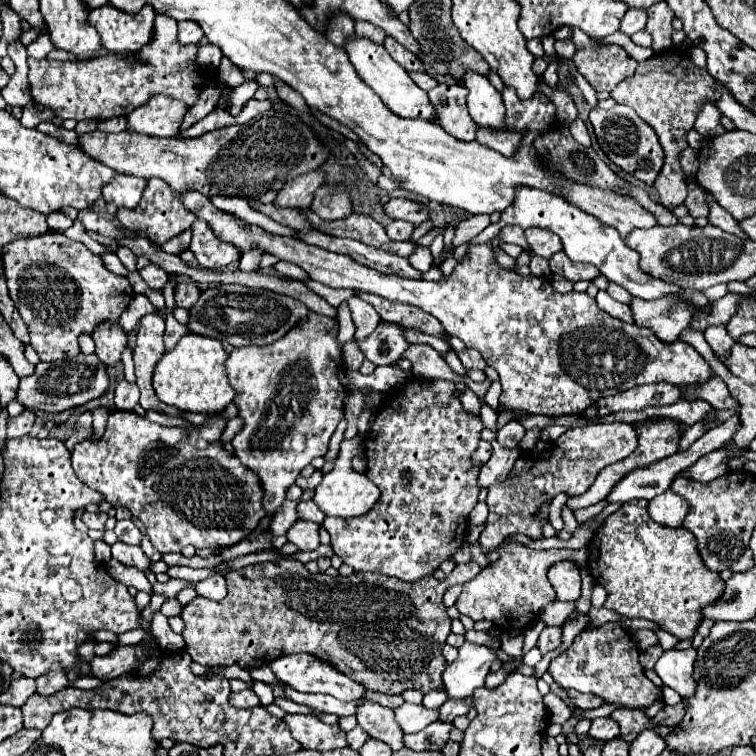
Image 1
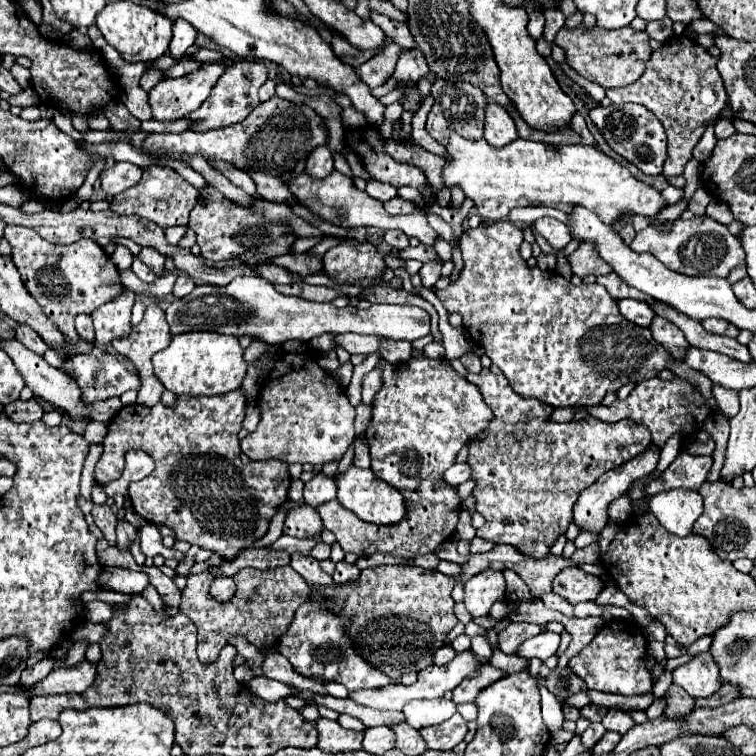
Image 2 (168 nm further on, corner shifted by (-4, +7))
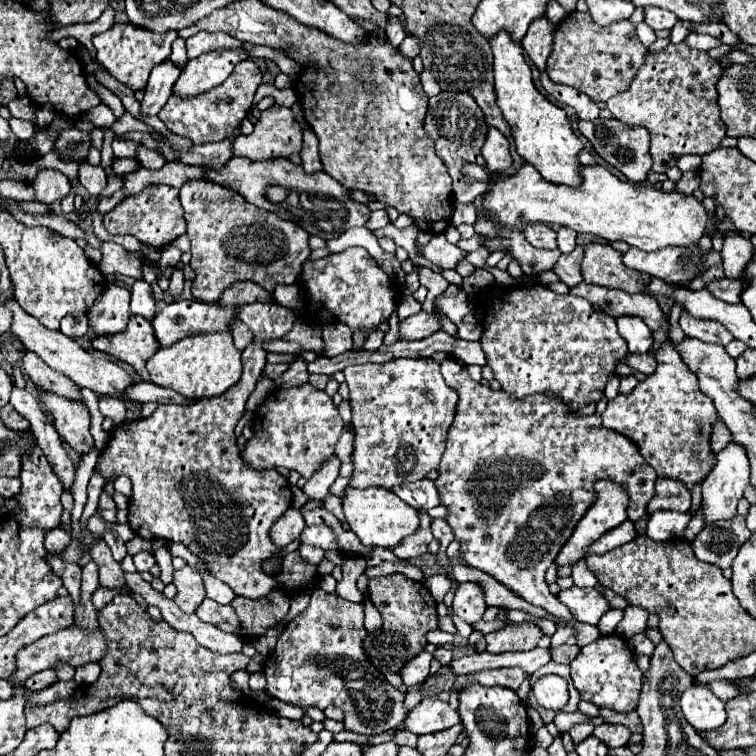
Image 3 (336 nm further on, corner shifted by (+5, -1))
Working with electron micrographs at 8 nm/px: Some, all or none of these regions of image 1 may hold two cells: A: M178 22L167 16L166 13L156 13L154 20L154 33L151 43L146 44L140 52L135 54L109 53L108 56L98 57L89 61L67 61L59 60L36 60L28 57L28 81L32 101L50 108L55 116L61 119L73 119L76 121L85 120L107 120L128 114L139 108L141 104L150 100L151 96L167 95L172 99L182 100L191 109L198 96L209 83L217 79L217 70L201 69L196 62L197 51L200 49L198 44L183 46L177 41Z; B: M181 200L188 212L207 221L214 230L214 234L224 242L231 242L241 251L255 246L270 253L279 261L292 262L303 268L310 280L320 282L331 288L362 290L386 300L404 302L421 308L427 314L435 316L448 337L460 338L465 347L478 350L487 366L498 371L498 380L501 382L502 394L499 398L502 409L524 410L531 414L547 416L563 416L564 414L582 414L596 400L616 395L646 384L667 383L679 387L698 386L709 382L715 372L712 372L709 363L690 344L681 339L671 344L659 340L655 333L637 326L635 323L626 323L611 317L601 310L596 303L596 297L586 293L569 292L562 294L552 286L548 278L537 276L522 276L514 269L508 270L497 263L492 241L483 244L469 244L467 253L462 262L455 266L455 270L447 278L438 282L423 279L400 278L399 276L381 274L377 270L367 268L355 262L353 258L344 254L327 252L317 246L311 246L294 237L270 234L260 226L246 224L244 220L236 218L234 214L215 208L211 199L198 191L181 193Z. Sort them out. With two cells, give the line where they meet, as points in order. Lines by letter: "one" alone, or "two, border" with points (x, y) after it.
A: one
B: one

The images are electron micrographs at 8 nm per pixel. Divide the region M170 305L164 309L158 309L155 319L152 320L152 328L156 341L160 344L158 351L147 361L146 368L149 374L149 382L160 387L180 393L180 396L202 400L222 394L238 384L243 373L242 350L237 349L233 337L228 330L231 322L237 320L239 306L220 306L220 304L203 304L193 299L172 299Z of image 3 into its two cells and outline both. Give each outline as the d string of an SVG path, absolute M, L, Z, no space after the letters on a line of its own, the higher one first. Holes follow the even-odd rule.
M172 299L170 305L164 309L158 309L155 319L152 320L152 328L156 341L160 347L170 347L183 337L198 333L215 333L219 330L227 330L231 322L237 320L239 306L220 306L220 304L203 304L193 299Z
M229 330L198 333L180 339L170 347L159 347L147 361L149 382L180 393L180 396L202 400L222 394L238 384L243 373L242 350L237 349Z

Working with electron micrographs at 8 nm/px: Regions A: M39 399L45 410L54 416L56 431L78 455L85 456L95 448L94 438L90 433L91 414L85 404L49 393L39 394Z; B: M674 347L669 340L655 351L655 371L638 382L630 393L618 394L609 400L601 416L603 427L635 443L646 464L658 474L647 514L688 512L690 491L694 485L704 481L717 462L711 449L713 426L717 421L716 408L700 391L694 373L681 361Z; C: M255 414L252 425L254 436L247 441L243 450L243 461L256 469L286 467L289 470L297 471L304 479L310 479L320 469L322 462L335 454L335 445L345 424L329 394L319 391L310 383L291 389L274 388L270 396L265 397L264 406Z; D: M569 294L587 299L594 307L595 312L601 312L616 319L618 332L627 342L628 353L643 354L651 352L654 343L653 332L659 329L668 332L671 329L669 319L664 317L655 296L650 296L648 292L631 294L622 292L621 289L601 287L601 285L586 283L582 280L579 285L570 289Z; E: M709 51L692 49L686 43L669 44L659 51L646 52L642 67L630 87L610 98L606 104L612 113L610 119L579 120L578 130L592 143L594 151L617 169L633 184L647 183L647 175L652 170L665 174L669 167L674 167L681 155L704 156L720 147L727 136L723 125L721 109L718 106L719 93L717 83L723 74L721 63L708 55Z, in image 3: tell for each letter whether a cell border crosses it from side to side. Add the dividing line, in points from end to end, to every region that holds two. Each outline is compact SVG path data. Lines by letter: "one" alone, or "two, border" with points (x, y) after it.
A: one
B: two, border (658, 477), (678, 480), (689, 491)
C: one
D: two, border (616, 319), (622, 315), (637, 316), (652, 332)
E: two, border (612, 118), (629, 125), (638, 124), (648, 131), (651, 169)

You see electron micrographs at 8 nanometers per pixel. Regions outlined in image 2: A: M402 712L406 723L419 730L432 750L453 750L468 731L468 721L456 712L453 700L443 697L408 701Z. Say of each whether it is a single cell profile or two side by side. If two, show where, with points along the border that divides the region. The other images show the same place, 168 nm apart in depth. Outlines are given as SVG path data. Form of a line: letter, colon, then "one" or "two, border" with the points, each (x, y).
A: two, border (456, 712), (437, 724), (422, 726), (418, 729)

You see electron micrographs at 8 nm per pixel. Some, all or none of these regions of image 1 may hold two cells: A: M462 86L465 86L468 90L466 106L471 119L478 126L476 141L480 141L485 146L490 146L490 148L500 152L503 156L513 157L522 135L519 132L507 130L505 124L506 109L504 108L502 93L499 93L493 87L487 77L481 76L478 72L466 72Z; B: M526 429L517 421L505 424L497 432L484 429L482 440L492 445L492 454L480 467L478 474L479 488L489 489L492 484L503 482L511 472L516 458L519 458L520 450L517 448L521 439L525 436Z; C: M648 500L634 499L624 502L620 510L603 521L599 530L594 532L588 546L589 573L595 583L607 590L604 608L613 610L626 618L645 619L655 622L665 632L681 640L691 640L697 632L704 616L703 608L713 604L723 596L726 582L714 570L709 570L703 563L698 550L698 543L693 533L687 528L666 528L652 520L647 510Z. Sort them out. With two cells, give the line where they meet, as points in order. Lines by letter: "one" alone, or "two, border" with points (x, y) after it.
A: two, border (478, 128), (484, 127), (497, 131), (507, 130)
B: two, border (496, 432), (496, 439), (502, 445), (516, 448)
C: one

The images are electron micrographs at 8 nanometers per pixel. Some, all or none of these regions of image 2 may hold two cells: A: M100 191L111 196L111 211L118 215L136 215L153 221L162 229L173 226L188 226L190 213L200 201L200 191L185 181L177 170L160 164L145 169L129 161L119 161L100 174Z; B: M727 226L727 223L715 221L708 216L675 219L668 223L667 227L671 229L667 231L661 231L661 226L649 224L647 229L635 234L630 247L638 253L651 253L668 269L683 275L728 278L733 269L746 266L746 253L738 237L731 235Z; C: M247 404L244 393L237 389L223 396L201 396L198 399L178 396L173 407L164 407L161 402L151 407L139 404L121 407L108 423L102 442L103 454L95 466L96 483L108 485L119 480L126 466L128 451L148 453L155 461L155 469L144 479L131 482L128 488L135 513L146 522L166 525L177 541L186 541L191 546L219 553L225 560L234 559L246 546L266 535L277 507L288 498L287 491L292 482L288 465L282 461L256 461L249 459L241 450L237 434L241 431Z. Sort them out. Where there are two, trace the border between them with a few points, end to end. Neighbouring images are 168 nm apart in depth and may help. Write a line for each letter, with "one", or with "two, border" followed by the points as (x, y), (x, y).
A: two, border (144, 169), (136, 184), (113, 197)
B: one
C: one

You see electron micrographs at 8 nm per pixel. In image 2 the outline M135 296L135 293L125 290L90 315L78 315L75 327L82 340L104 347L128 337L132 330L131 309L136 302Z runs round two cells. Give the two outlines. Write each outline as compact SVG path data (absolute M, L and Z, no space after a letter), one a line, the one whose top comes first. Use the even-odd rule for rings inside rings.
M125 290L115 297L115 300L101 305L90 313L97 346L112 345L114 341L131 334L131 309L136 302L135 296L135 293Z
M78 315L75 319L75 327L83 341L96 344L95 330L90 315Z

